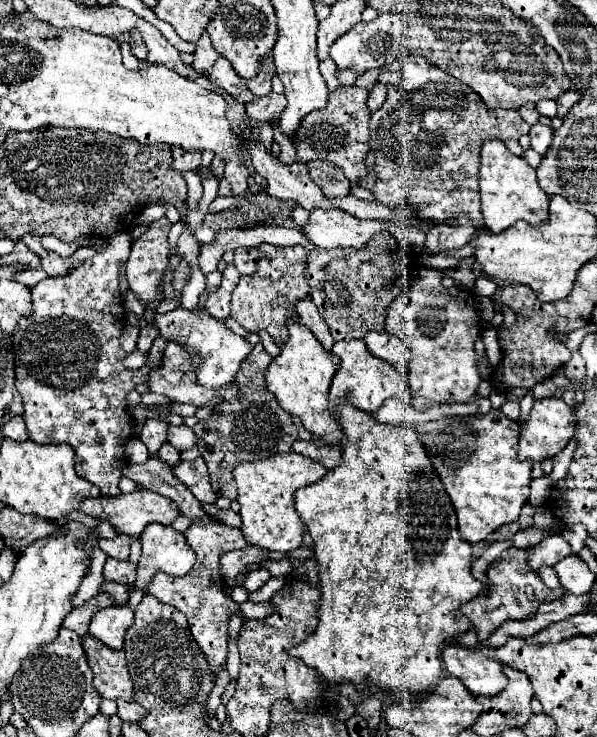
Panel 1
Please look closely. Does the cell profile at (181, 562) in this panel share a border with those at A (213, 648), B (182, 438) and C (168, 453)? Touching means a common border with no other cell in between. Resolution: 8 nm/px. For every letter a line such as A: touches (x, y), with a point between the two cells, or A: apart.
A: touches (172, 574)
B: apart
C: apart

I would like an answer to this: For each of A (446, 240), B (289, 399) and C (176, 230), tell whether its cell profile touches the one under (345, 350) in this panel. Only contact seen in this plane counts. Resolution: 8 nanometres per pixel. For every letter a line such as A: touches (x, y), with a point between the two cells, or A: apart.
A: apart
B: touches (332, 377)
C: apart

